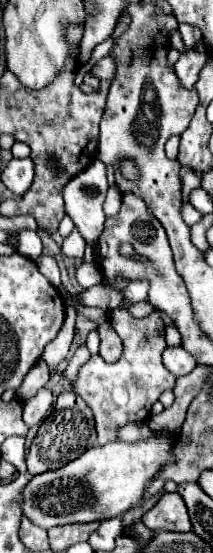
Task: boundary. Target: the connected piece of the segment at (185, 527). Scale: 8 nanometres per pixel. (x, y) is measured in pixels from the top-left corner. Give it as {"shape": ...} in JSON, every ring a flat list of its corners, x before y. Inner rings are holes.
{"shape":[[164,493,160,501,142,517,142,523,154,531,190,531,190,517,178,493]]}

